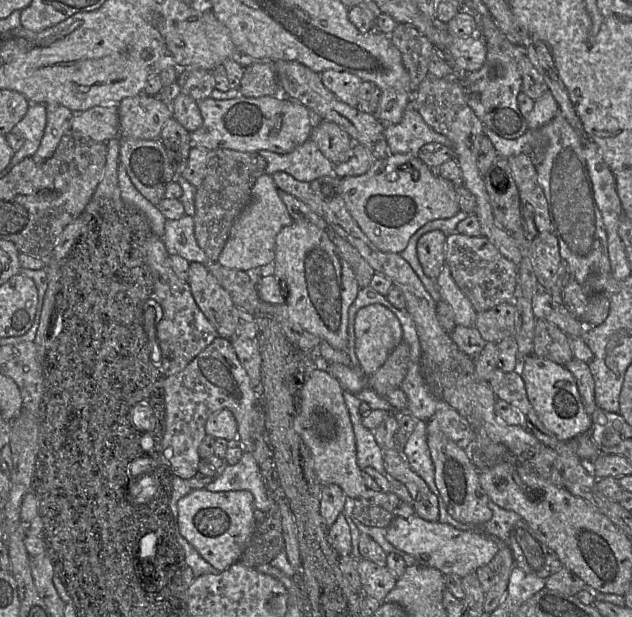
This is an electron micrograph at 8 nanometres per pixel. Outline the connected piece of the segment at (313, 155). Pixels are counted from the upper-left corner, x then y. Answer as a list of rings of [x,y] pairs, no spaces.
[[[310,138],[287,154],[268,150],[259,153],[267,161],[266,173],[285,172],[298,181],[310,182],[320,177],[334,174],[334,164],[321,152]]]

